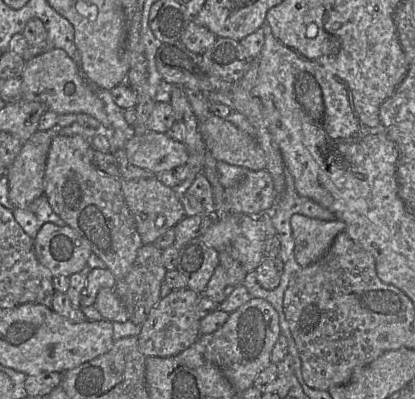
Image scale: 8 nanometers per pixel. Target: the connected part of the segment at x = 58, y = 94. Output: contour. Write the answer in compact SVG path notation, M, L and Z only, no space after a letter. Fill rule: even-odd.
M53 48L29 59L25 64L21 79L22 99L44 103L48 110L58 115L71 113L91 115L108 131L112 128L103 101L85 78L79 65L63 49Z

